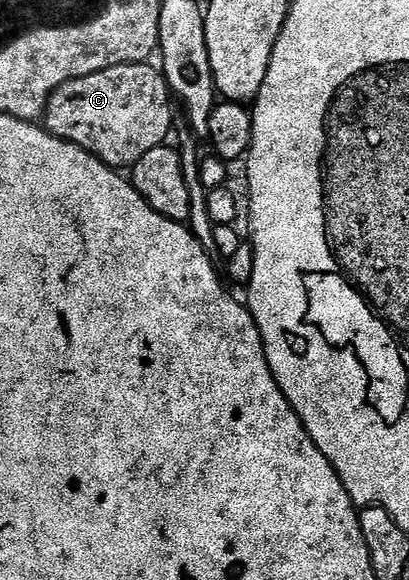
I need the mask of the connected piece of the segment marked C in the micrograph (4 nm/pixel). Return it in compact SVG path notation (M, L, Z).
M152 63L115 65L55 89L44 109L42 125L52 136L85 149L103 165L128 171L146 151L154 151L154 147L169 140L172 105L174 109L174 94L157 66L155 69Z

